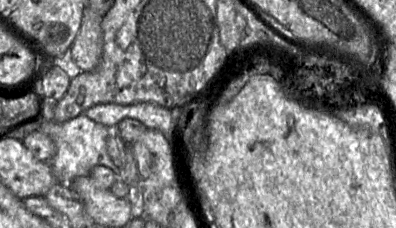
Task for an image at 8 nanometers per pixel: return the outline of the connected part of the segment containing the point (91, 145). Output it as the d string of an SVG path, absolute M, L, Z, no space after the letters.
M84 113L64 123L45 120L41 122L37 131L48 134L56 146L56 154L48 163L57 183L71 187L76 178L90 175L97 165L112 169L118 178L119 168L107 151L108 130L106 126L90 119Z

